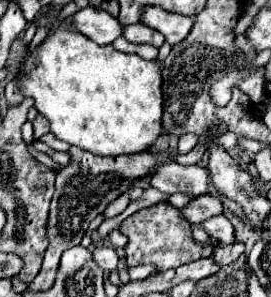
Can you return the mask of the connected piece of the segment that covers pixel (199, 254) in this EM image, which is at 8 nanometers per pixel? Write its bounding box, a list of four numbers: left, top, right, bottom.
[119,203,213,271]

